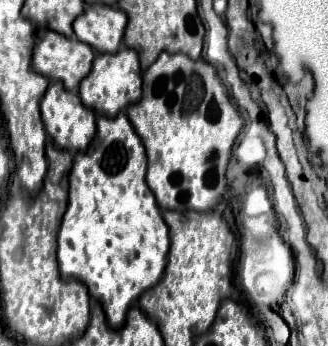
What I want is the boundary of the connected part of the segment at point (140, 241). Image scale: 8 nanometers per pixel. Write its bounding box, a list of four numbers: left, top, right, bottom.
[57,112,169,328]

